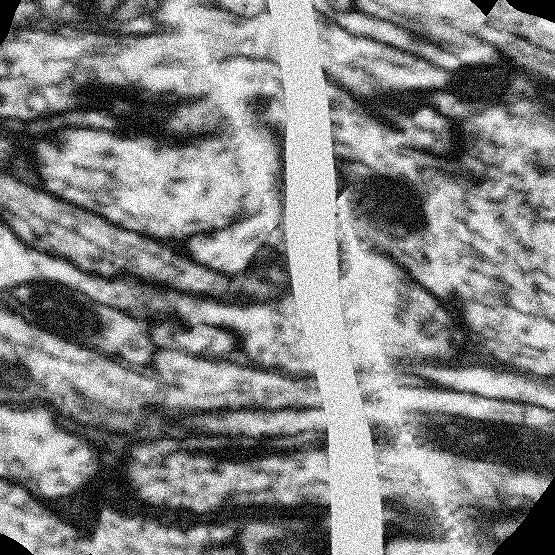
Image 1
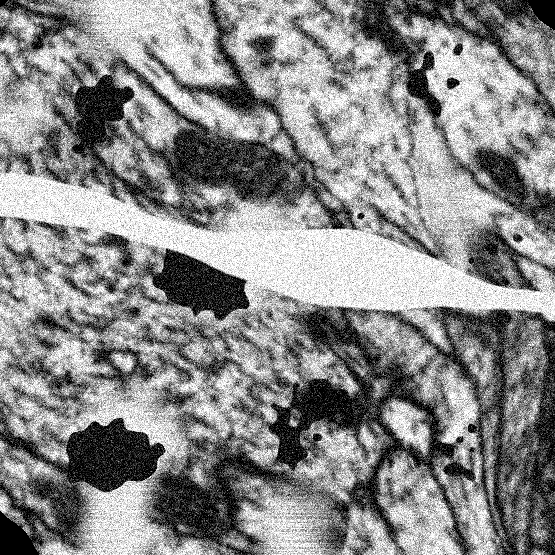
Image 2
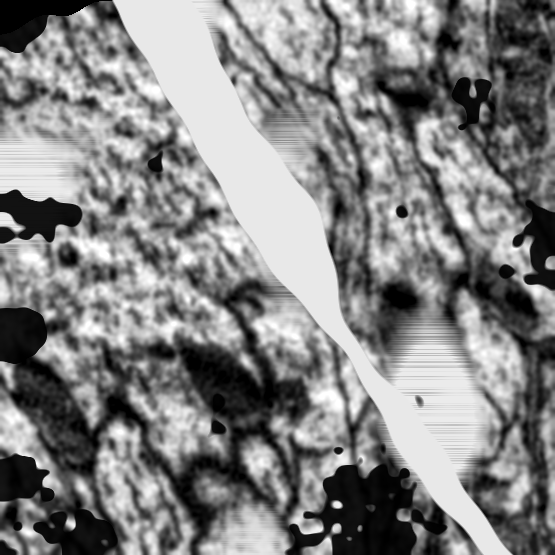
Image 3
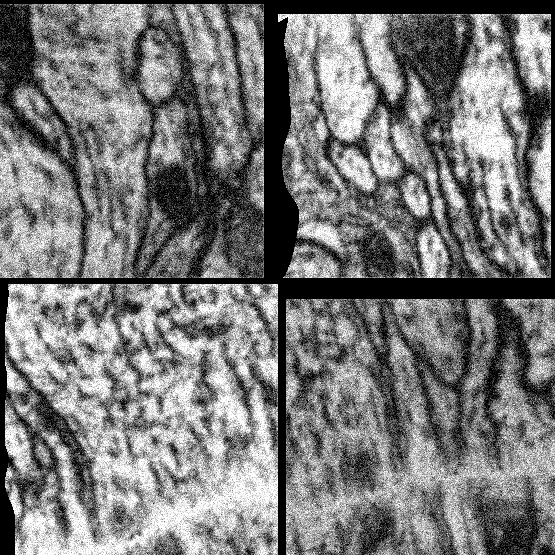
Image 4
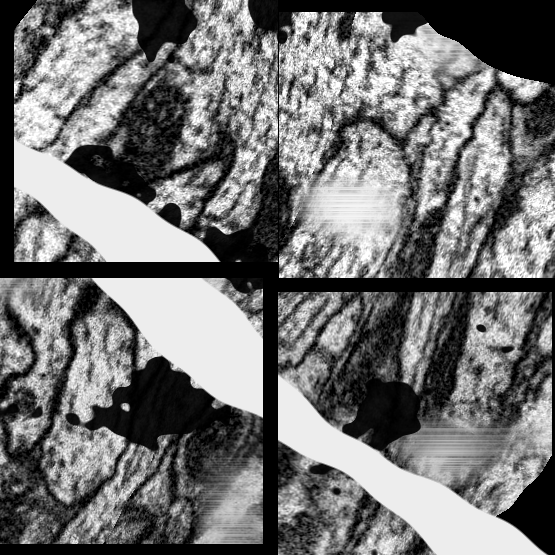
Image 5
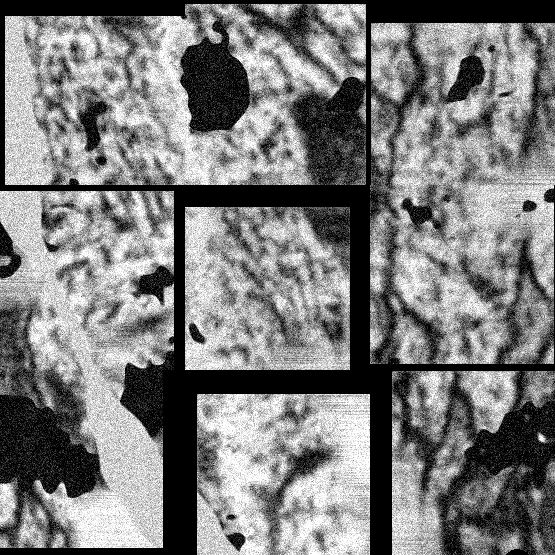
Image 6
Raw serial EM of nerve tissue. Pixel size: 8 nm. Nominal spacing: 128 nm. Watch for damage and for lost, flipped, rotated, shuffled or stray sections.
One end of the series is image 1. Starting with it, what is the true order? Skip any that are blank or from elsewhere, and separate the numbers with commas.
1, 5, 4, 3, 2, 6

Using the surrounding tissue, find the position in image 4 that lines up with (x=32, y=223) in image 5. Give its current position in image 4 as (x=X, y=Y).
(x=407, y=98)

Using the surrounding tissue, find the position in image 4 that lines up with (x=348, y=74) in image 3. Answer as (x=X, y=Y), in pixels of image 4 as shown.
(x=473, y=391)

